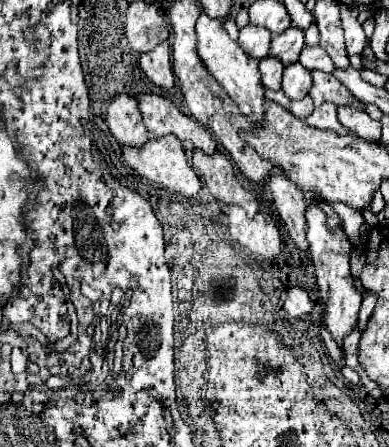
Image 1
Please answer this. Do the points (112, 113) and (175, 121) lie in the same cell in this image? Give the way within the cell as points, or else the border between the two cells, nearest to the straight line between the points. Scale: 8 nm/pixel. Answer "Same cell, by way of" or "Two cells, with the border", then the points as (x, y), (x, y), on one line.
Two cells, with the border (137, 98), (138, 105), (140, 111), (142, 112), (142, 117), (144, 123), (146, 124), (150, 139)

